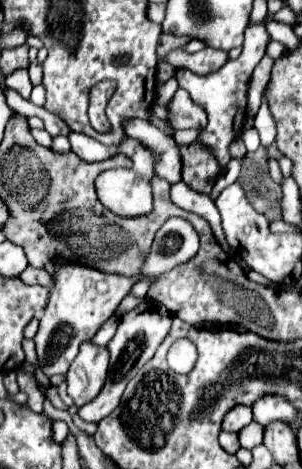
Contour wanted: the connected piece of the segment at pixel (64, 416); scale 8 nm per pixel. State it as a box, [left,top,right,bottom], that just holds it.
[45,400,73,428]

